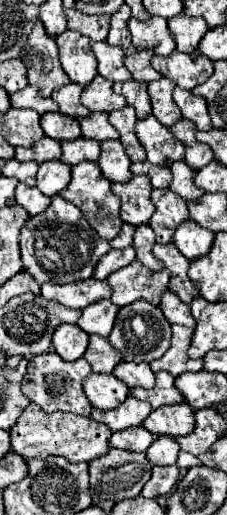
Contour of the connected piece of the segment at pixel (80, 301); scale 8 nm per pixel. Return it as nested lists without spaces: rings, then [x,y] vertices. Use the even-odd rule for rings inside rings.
[[[96,278],[62,284],[62,286],[44,282],[42,296],[46,300],[56,300],[70,308],[86,308],[86,304],[92,304],[94,300],[110,298],[110,284],[106,280],[96,280]]]

